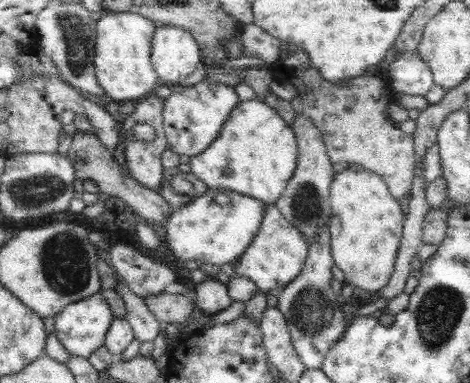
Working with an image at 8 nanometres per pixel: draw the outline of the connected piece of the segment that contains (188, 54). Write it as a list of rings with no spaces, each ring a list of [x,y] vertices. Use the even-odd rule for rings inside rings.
[[[161,26],[153,41],[153,62],[162,80],[178,84],[196,73],[202,58],[201,43],[186,28]]]

